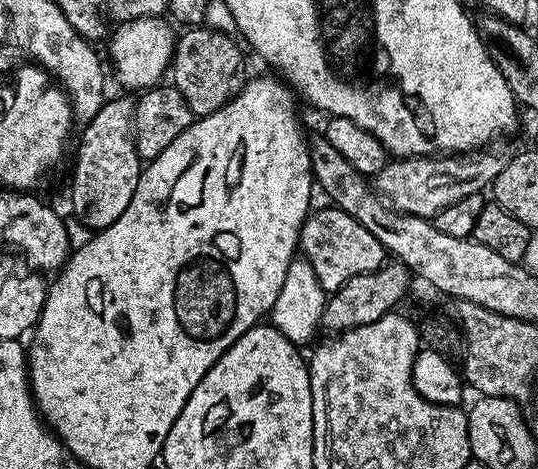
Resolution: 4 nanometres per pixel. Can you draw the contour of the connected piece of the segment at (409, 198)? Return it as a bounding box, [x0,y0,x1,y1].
[374,148,506,219]

